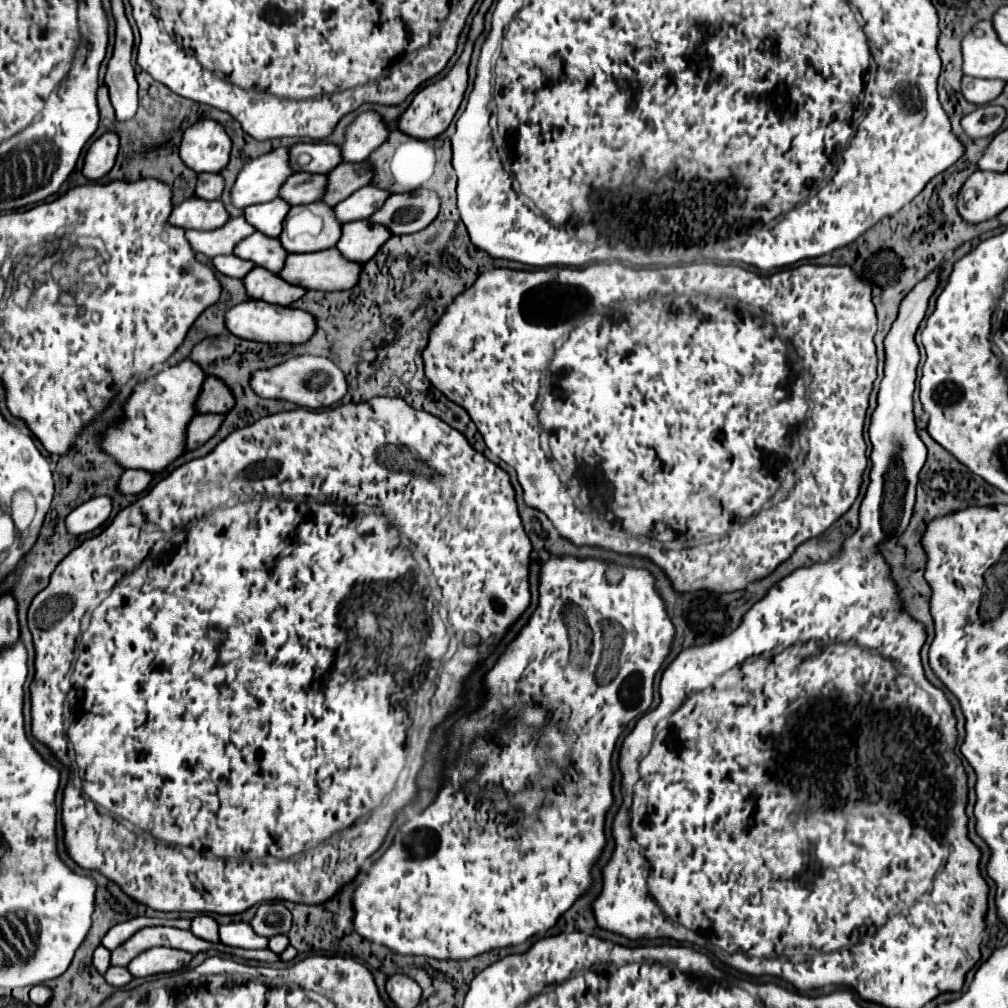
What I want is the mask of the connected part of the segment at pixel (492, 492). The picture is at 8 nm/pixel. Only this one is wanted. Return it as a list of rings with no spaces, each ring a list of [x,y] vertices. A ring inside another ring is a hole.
[[[372,398],[372,400],[370,400],[370,402],[362,402],[362,404],[344,404],[344,406],[338,406],[338,408],[332,408],[332,410],[324,410],[324,412],[310,412],[310,410],[302,410],[302,408],[300,408],[300,410],[290,410],[290,412],[278,412],[278,414],[272,414],[272,416],[266,416],[266,418],[260,418],[260,420],[258,420],[258,422],[256,422],[256,424],[250,424],[250,426],[244,426],[244,428],[238,428],[238,430],[236,430],[236,432],[232,432],[232,434],[230,434],[230,436],[226,436],[226,438],[224,438],[224,440],[222,440],[222,442],[220,442],[220,444],[218,444],[218,446],[216,446],[216,448],[214,448],[214,450],[212,450],[212,452],[210,452],[210,454],[208,454],[208,456],[202,456],[202,458],[196,458],[196,460],[190,460],[190,462],[186,462],[186,464],[182,464],[182,466],[178,466],[178,468],[176,468],[176,470],[174,470],[174,472],[172,472],[172,474],[168,474],[168,476],[166,476],[166,478],[164,478],[164,480],[160,480],[160,482],[158,482],[158,484],[156,484],[156,486],[154,486],[154,488],[152,488],[152,490],[150,490],[150,492],[148,492],[148,494],[146,494],[146,496],[144,496],[144,498],[142,498],[142,500],[138,500],[138,502],[134,502],[134,504],[132,504],[132,506],[128,506],[128,508],[124,508],[124,510],[120,510],[120,512],[118,512],[118,514],[116,514],[116,518],[114,518],[114,520],[112,520],[112,522],[110,522],[110,524],[108,524],[108,526],[106,526],[106,528],[104,528],[104,530],[102,530],[102,532],[100,532],[100,534],[98,534],[98,536],[94,536],[94,538],[88,538],[88,540],[84,540],[84,542],[82,542],[82,544],[80,544],[80,546],[78,546],[78,548],[76,548],[76,550],[72,550],[72,552],[70,552],[70,554],[68,554],[68,556],[66,556],[66,558],[64,558],[64,560],[62,560],[62,562],[60,562],[60,564],[58,564],[58,568],[56,568],[56,570],[54,570],[54,574],[52,574],[52,578],[50,578],[50,584],[48,584],[48,586],[46,586],[46,588],[44,588],[44,590],[42,590],[42,592],[40,592],[40,594],[36,594],[36,598],[34,598],[34,602],[32,602],[32,604],[30,604],[30,610],[28,610],[28,626],[30,626],[30,632],[32,632],[32,638],[34,638],[34,648],[36,648],[36,676],[34,676],[34,682],[32,682],[32,684],[30,684],[30,700],[32,700],[32,734],[34,734],[34,738],[36,738],[36,740],[40,740],[40,742],[44,742],[44,744],[46,744],[46,746],[48,746],[48,748],[50,748],[50,750],[52,750],[52,752],[54,752],[54,756],[55,756],[55,757],[57,757],[57,759],[58,759],[58,760],[59,760],[59,761],[61,761],[61,763],[63,763],[63,764],[64,764],[64,765],[66,765],[66,766],[67,766],[67,767],[71,767],[71,761],[70,761],[70,758],[69,758],[69,755],[68,755],[68,738],[70,738],[70,742],[72,742],[72,744],[74,744],[74,750],[76,750],[76,762],[78,762],[78,768],[80,768],[80,778],[82,778],[82,787],[81,787],[81,788],[75,788],[75,787],[74,787],[74,786],[73,786],[73,784],[72,784],[72,782],[69,782],[69,783],[68,783],[68,784],[67,784],[67,786],[66,786],[66,790],[64,790],[64,802],[62,802],[62,824],[64,824],[64,842],[66,842],[66,848],[68,848],[68,854],[70,854],[70,856],[72,856],[72,858],[74,858],[74,862],[76,862],[76,864],[78,864],[78,866],[82,866],[82,868],[84,868],[84,870],[98,870],[98,872],[102,872],[102,874],[104,874],[104,876],[106,876],[106,878],[110,878],[110,880],[112,880],[112,882],[116,882],[116,884],[118,884],[118,886],[120,886],[120,888],[124,888],[124,892],[126,892],[126,894],[128,894],[128,896],[132,896],[132,898],[134,898],[134,900],[136,900],[136,902],[142,902],[142,904],[146,904],[146,906],[150,906],[150,908],[154,908],[154,910],[162,910],[162,912],[174,912],[174,910],[176,910],[176,912],[198,912],[198,914],[208,914],[208,912],[216,912],[216,914],[240,914],[240,912],[244,912],[244,910],[248,910],[248,908],[250,908],[250,906],[254,906],[254,904],[258,904],[258,902],[268,902],[268,900],[290,900],[290,902],[302,902],[302,904],[320,904],[320,902],[324,902],[324,900],[328,900],[328,898],[332,898],[332,896],[334,896],[334,894],[336,894],[336,892],[338,892],[338,890],[340,890],[340,886],[342,886],[342,884],[346,884],[346,882],[350,882],[350,880],[352,880],[352,878],[354,878],[354,876],[356,876],[356,874],[358,874],[358,870],[360,870],[360,864],[362,864],[362,862],[364,862],[364,860],[366,860],[366,858],[368,858],[368,856],[372,856],[372,854],[374,854],[374,852],[376,852],[376,850],[378,850],[378,848],[380,848],[380,844],[382,844],[382,840],[384,840],[384,836],[386,836],[386,832],[388,832],[388,828],[390,828],[390,824],[392,824],[392,820],[394,820],[394,819],[395,819],[395,816],[396,816],[396,814],[394,814],[394,812],[397,812],[397,813],[398,813],[398,812],[399,812],[399,811],[400,811],[400,806],[404,806],[404,804],[406,804],[406,802],[408,802],[408,800],[410,800],[410,798],[411,798],[411,802],[413,802],[413,801],[414,801],[414,799],[416,799],[416,798],[417,798],[417,796],[418,796],[418,793],[419,793],[419,789],[418,789],[418,787],[417,787],[417,785],[416,785],[416,779],[417,779],[417,775],[418,775],[418,773],[419,773],[419,771],[420,771],[420,770],[421,770],[421,768],[422,768],[422,766],[423,766],[423,764],[424,764],[424,758],[423,758],[423,756],[424,756],[424,753],[425,753],[425,751],[426,751],[426,747],[427,747],[427,744],[428,744],[428,742],[429,742],[429,739],[430,739],[430,736],[431,736],[431,734],[432,734],[432,733],[433,733],[433,731],[434,731],[434,728],[435,728],[435,727],[436,727],[436,726],[438,726],[438,725],[439,725],[439,724],[441,724],[441,723],[442,723],[442,722],[443,722],[443,721],[444,721],[444,720],[445,720],[445,719],[446,719],[446,718],[447,718],[447,716],[448,716],[448,715],[449,715],[449,714],[451,714],[451,713],[453,713],[453,712],[455,712],[455,711],[456,711],[456,710],[457,710],[457,709],[461,709],[461,708],[462,708],[462,707],[463,707],[463,706],[464,706],[464,704],[465,704],[465,701],[464,701],[464,700],[463,700],[463,698],[462,698],[462,692],[463,692],[463,688],[464,688],[464,681],[465,681],[465,679],[466,679],[466,677],[468,677],[468,676],[469,676],[469,675],[470,675],[470,674],[471,674],[471,673],[470,673],[470,670],[472,670],[472,668],[474,668],[474,664],[478,664],[478,662],[480,662],[480,660],[479,660],[479,659],[478,659],[478,656],[486,656],[486,652],[488,652],[488,650],[490,650],[490,648],[494,648],[494,646],[496,646],[496,644],[498,644],[498,642],[500,642],[500,640],[502,640],[502,636],[504,636],[504,632],[506,632],[506,630],[508,630],[508,626],[510,626],[510,624],[512,624],[512,622],[514,622],[514,620],[516,620],[516,618],[518,618],[518,616],[520,616],[520,614],[522,614],[522,612],[524,612],[524,610],[526,610],[526,608],[528,608],[528,604],[530,604],[530,590],[528,590],[528,566],[530,566],[530,550],[532,550],[532,544],[530,544],[530,540],[528,540],[528,536],[526,536],[526,532],[524,532],[524,528],[522,528],[522,522],[520,522],[520,516],[518,516],[518,508],[516,508],[516,500],[514,500],[514,488],[512,488],[512,484],[510,484],[510,480],[508,480],[508,474],[506,474],[506,472],[504,472],[504,470],[502,470],[502,468],[498,468],[498,466],[496,466],[496,464],[494,464],[494,462],[490,462],[490,460],[488,460],[488,458],[486,458],[486,456],[484,456],[484,454],[480,454],[480,452],[476,452],[476,450],[474,450],[474,448],[472,448],[472,446],[470,446],[470,444],[468,444],[468,440],[466,440],[466,438],[464,438],[464,436],[462,436],[462,434],[460,434],[460,432],[458,432],[458,430],[454,430],[454,428],[450,428],[450,426],[448,426],[448,424],[446,424],[446,422],[442,422],[442,420],[440,420],[440,418],[436,418],[436,416],[432,416],[432,414],[428,414],[428,412],[418,412],[418,410],[414,410],[414,408],[410,408],[410,406],[408,406],[408,404],[406,404],[406,402],[404,402],[404,400],[400,400],[400,398]],[[340,492],[362,492],[362,498],[360,498],[360,504],[366,504],[366,506],[372,506],[372,508],[380,508],[380,510],[382,510],[382,514],[384,514],[384,516],[386,516],[386,518],[384,518],[384,516],[358,516],[358,514],[356,514],[356,512],[354,512],[354,510],[352,510],[352,506],[348,506],[348,504],[340,504],[340,502],[330,502],[330,500],[316,500],[316,498],[328,498],[328,496],[332,496],[332,494],[340,494]],[[232,494],[248,494],[248,496],[252,496],[252,500],[248,500],[248,502],[242,502],[242,504],[238,504],[238,506],[234,506],[234,508],[228,508],[228,506],[224,506],[224,504],[226,504],[226,500],[230,500],[230,496],[232,496]],[[160,538],[166,538],[166,540],[168,540],[168,542],[166,542],[166,544],[164,544],[164,548],[162,548],[162,552],[160,552],[160,554],[158,554],[158,556],[154,556],[154,558],[152,558],[152,556],[150,556],[150,550],[152,550],[152,546],[154,546],[154,544],[156,544],[156,542],[158,542],[158,540],[160,540]],[[404,546],[406,546],[406,547],[407,547],[407,548],[408,548],[408,549],[409,549],[409,552],[411,552],[411,553],[412,553],[412,558],[411,558],[411,559],[410,559],[410,560],[412,560],[412,564],[414,564],[414,561],[415,561],[415,566],[412,566],[412,570],[410,570],[410,560],[408,560],[408,558],[407,558],[407,557],[406,557],[406,556],[404,556],[404,554],[405,554],[405,553],[404,553]],[[428,564],[430,564],[430,570],[432,570],[432,574],[434,574],[434,578],[436,578],[436,580],[434,580],[434,578],[432,578],[432,580],[426,580],[426,578],[424,578],[424,580],[418,580],[418,574],[416,574],[416,570],[418,570],[418,571],[419,571],[419,570],[420,570],[420,569],[421,569],[421,570],[422,570],[422,569],[424,569],[424,571],[425,571],[425,570],[426,570],[426,569],[427,569],[427,567],[428,567]],[[108,590],[110,590],[110,594],[108,594],[108,596],[106,596],[106,598],[104,598],[104,600],[102,600],[102,602],[100,602],[100,594],[102,594],[102,592],[108,592]],[[436,602],[440,602],[440,604],[442,604],[442,606],[444,606],[444,608],[446,608],[446,610],[448,610],[448,618],[449,618],[449,620],[450,620],[450,624],[451,624],[451,625],[452,625],[452,626],[453,626],[453,628],[454,628],[454,630],[456,630],[456,634],[457,634],[457,636],[456,636],[456,638],[458,638],[458,649],[457,649],[457,651],[456,651],[456,653],[455,653],[455,654],[454,654],[454,656],[453,656],[453,657],[452,657],[452,658],[451,658],[451,659],[450,659],[450,660],[448,660],[448,661],[447,661],[447,662],[446,662],[446,663],[445,663],[445,665],[444,665],[444,670],[442,670],[442,674],[440,674],[440,676],[439,676],[439,677],[438,677],[438,678],[437,678],[437,680],[436,680],[436,681],[435,681],[435,682],[430,682],[430,676],[428,676],[428,666],[426,666],[426,656],[424,656],[424,652],[422,652],[422,640],[424,640],[424,638],[426,638],[426,634],[428,634],[428,626],[430,626],[430,604],[436,604]],[[91,614],[92,614],[92,620],[90,620],[90,626],[88,626],[88,630],[86,630],[86,632],[84,632],[84,636],[82,636],[82,642],[84,642],[84,646],[82,646],[82,652],[80,652],[80,658],[78,658],[78,664],[76,664],[76,670],[74,670],[74,674],[72,674],[72,692],[74,692],[74,698],[76,698],[76,702],[74,702],[74,706],[72,706],[72,712],[74,712],[74,722],[72,722],[72,724],[70,724],[70,728],[68,728],[68,738],[66,738],[66,736],[64,736],[64,726],[63,726],[63,724],[64,724],[64,716],[63,716],[63,704],[64,704],[64,692],[62,692],[62,690],[60,690],[60,686],[59,686],[59,684],[60,684],[60,682],[62,682],[62,680],[64,680],[64,676],[66,676],[66,674],[68,674],[68,670],[70,670],[70,668],[71,668],[71,664],[72,664],[72,658],[74,658],[74,654],[75,654],[75,649],[74,649],[74,648],[75,648],[75,646],[76,646],[76,645],[77,645],[77,644],[78,644],[78,641],[79,641],[79,637],[80,637],[80,635],[81,635],[81,632],[82,632],[82,630],[81,630],[81,624],[80,624],[80,622],[82,622],[82,618],[84,618],[84,616],[85,616],[85,615],[90,615],[90,616],[91,616]],[[466,630],[470,630],[470,632],[474,632],[474,636],[476,636],[476,638],[474,638],[474,646],[472,646],[472,648],[470,648],[470,644],[463,644],[463,643],[462,643],[462,638],[464,638],[464,632],[466,632]],[[127,822],[130,822],[130,824],[132,824],[132,826],[130,826],[130,828],[128,828],[128,826],[126,826],[126,824],[124,824],[124,823],[127,823]]]

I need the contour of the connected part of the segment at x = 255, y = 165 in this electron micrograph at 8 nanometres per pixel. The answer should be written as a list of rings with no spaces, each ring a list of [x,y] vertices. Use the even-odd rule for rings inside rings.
[[[276,148],[264,156],[248,160],[230,190],[232,206],[246,208],[250,204],[274,200],[290,174],[288,148]]]

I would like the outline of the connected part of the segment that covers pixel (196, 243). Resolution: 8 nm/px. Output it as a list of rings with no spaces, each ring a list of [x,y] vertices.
[[[244,216],[230,218],[222,228],[216,230],[186,230],[186,240],[194,252],[214,258],[218,254],[232,254],[232,248],[246,236],[256,232]]]

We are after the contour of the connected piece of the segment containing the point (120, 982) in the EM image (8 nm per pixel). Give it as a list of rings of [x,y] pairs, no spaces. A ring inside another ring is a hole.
[[[110,966],[104,974],[106,982],[120,988],[120,986],[126,986],[130,980],[132,980],[132,974],[128,972],[128,968],[118,968],[118,966]]]

